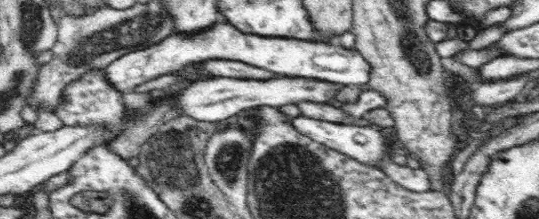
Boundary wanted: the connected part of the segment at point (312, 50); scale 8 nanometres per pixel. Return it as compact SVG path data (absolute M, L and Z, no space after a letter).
M217 22L211 28L201 29L195 34L179 34L174 32L149 48L128 52L106 66L105 77L111 87L115 87L121 94L132 92L135 86L149 82L153 78L185 70L189 65L197 64L211 58L225 58L225 60L239 60L247 62L257 68L265 68L269 72L281 76L305 76L305 78L319 78L329 80L342 86L367 87L371 65L363 58L359 51L342 47L337 42L308 41L285 37L266 37L245 34L227 22Z

